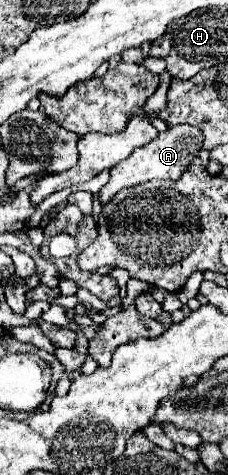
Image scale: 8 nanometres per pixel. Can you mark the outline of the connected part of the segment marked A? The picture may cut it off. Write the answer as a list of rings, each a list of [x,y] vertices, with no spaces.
[[[181,124],[181,126],[169,128],[165,132],[159,132],[159,136],[153,142],[149,142],[143,148],[137,148],[129,158],[119,162],[119,166],[111,168],[109,182],[105,184],[105,188],[99,190],[99,202],[107,204],[119,190],[129,188],[129,186],[137,186],[137,184],[143,184],[143,182],[149,182],[149,180],[155,180],[155,178],[159,178],[159,180],[179,180],[181,174],[195,160],[197,150],[201,148],[201,142],[203,142],[201,130],[197,130],[193,126],[187,126],[187,124]]]

